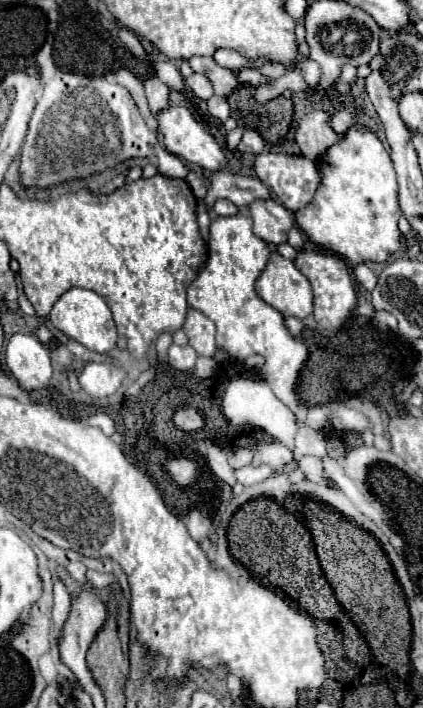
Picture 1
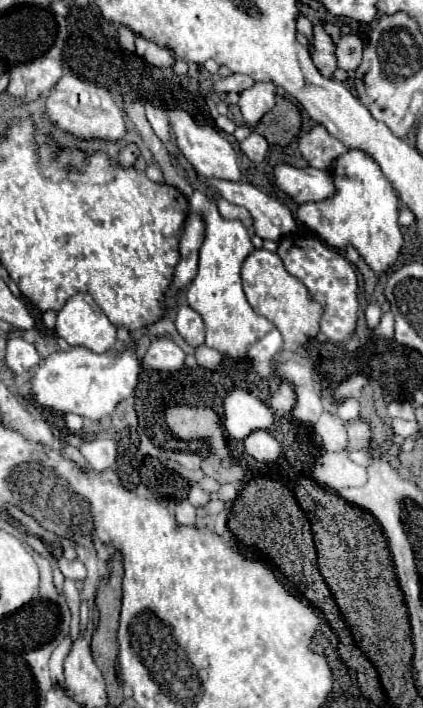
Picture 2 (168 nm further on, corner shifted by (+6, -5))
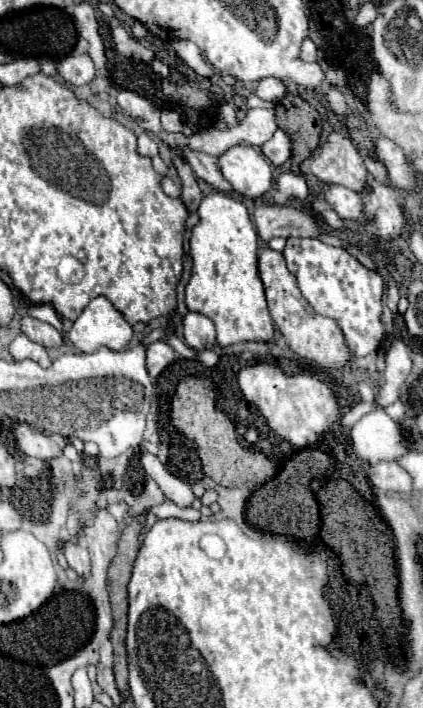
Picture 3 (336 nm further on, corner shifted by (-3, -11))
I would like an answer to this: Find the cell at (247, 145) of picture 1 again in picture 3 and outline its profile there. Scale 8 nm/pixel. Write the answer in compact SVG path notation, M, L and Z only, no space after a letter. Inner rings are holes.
M276 130L276 134L266 144L262 144L260 150L274 166L282 166L290 158L290 138L286 132Z

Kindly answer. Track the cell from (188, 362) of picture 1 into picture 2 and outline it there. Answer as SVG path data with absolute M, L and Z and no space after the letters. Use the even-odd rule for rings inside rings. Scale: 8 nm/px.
M161 336L151 340L143 362L153 370L179 370L185 364L185 352L169 336Z

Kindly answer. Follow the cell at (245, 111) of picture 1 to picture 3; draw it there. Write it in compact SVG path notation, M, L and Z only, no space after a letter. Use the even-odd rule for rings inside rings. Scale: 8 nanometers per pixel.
M286 94L280 100L280 128L290 136L292 158L298 164L306 160L318 146L318 112L302 98Z

